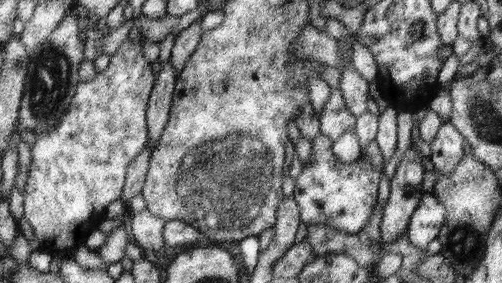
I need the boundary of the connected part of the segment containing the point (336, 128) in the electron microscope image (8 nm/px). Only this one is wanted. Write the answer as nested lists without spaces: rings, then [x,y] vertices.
[[[338,88],[332,89],[319,120],[322,136],[334,142],[348,130],[354,130],[356,125],[357,116],[349,110],[342,92]]]

